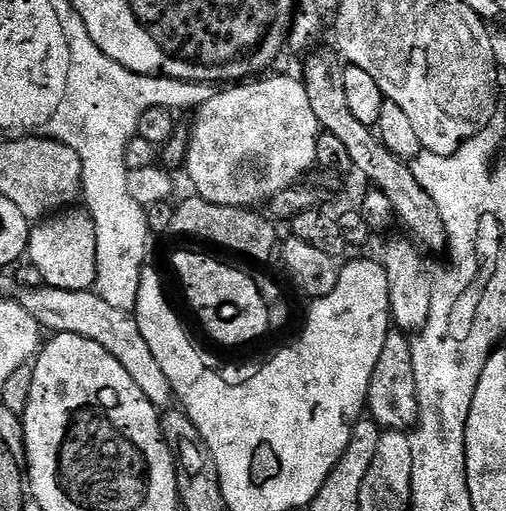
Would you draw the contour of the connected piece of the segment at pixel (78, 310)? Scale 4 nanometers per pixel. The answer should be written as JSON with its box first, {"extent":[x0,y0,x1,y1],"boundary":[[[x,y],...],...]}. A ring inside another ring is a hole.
{"extent":[17,285,172,409],"boundary":[[[31,285],[17,295],[17,300],[39,322],[39,326],[48,332],[73,333],[77,337],[97,341],[105,353],[113,353],[113,357],[125,365],[129,377],[133,377],[133,382],[140,387],[141,393],[145,393],[145,397],[149,397],[154,407],[167,409],[172,406],[169,377],[165,377],[161,365],[157,365],[157,357],[153,357],[153,349],[149,349],[145,337],[141,337],[141,329],[132,312],[113,309],[113,305],[106,303],[94,290],[70,291],[46,285]]]}

